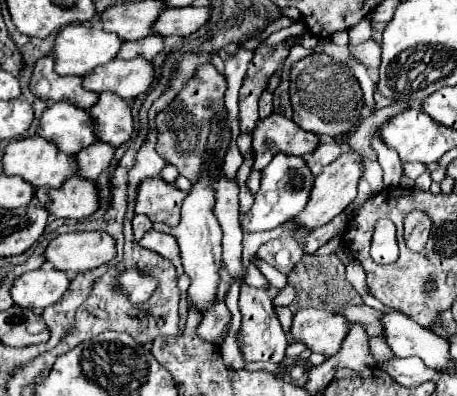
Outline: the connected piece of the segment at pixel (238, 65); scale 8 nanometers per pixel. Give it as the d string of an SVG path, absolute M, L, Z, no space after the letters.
M237 50L233 56L225 60L225 78L227 78L227 92L225 92L225 108L227 108L227 122L231 128L231 140L237 140L239 130L239 90L243 83L243 76L247 64L253 58L253 50Z

